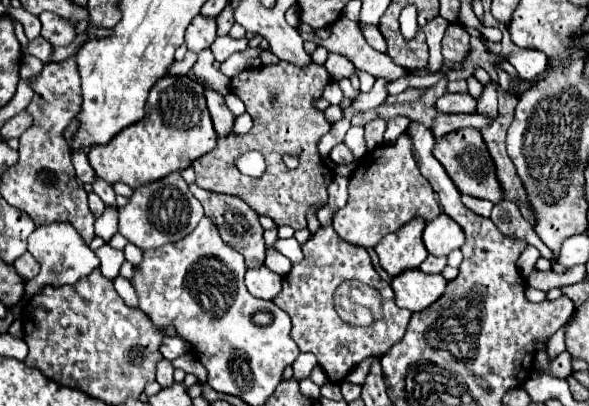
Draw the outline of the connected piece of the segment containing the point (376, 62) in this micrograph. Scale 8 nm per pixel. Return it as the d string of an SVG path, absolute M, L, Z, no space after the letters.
M342 16L338 22L330 26L328 40L318 38L314 32L303 33L298 27L296 29L304 41L313 41L318 46L326 46L330 52L338 52L346 56L358 70L372 74L374 78L382 76L392 82L398 80L400 76L406 76L406 70L396 66L388 58L388 54L380 54L372 46L368 46L358 22L352 22L346 16Z

